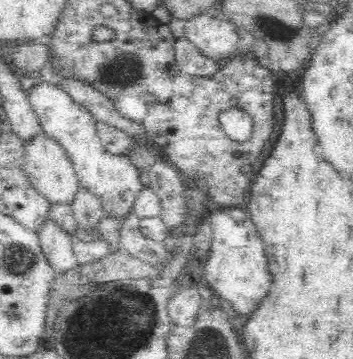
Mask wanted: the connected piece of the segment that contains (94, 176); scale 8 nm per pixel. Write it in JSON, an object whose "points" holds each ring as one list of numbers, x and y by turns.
{"points":[[37,83,31,88,28,101,41,124,44,137,53,141,71,161,80,190,98,200,104,219,123,224,134,214,136,194,144,187,138,177,138,167,131,163,126,154,111,155,105,152,95,134,95,120,85,107,71,100,65,89,51,83]]}

